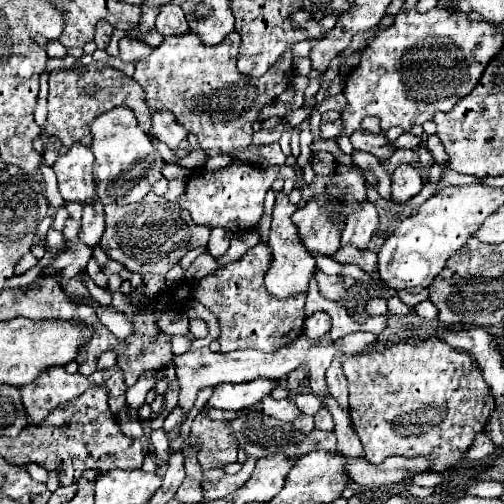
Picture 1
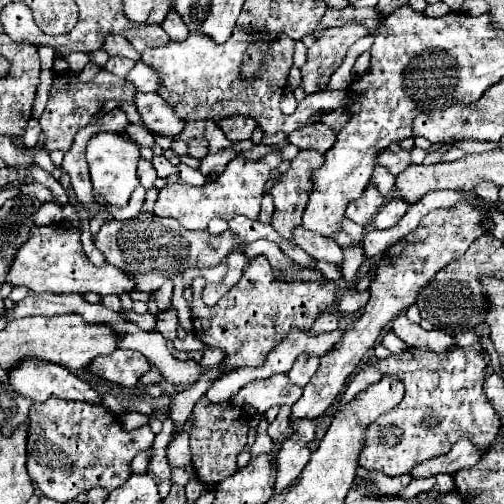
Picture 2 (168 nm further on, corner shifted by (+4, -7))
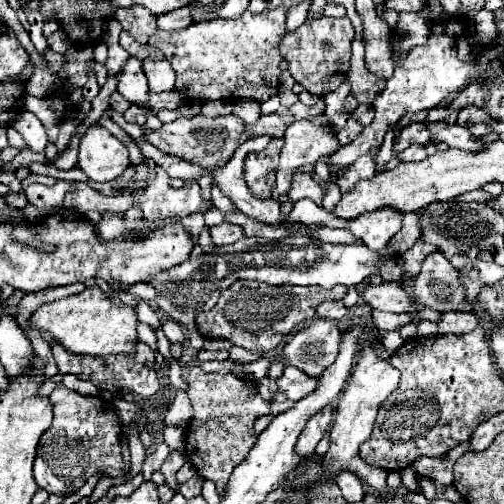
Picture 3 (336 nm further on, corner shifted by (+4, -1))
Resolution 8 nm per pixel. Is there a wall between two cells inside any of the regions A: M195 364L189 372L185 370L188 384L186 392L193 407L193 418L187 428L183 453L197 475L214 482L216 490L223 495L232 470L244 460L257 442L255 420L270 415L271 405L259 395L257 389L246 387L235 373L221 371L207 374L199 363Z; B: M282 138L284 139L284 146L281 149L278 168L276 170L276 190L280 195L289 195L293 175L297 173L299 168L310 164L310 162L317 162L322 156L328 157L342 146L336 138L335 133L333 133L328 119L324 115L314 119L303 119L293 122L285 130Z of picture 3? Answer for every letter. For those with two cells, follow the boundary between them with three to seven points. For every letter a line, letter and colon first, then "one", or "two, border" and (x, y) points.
A: one
B: one

